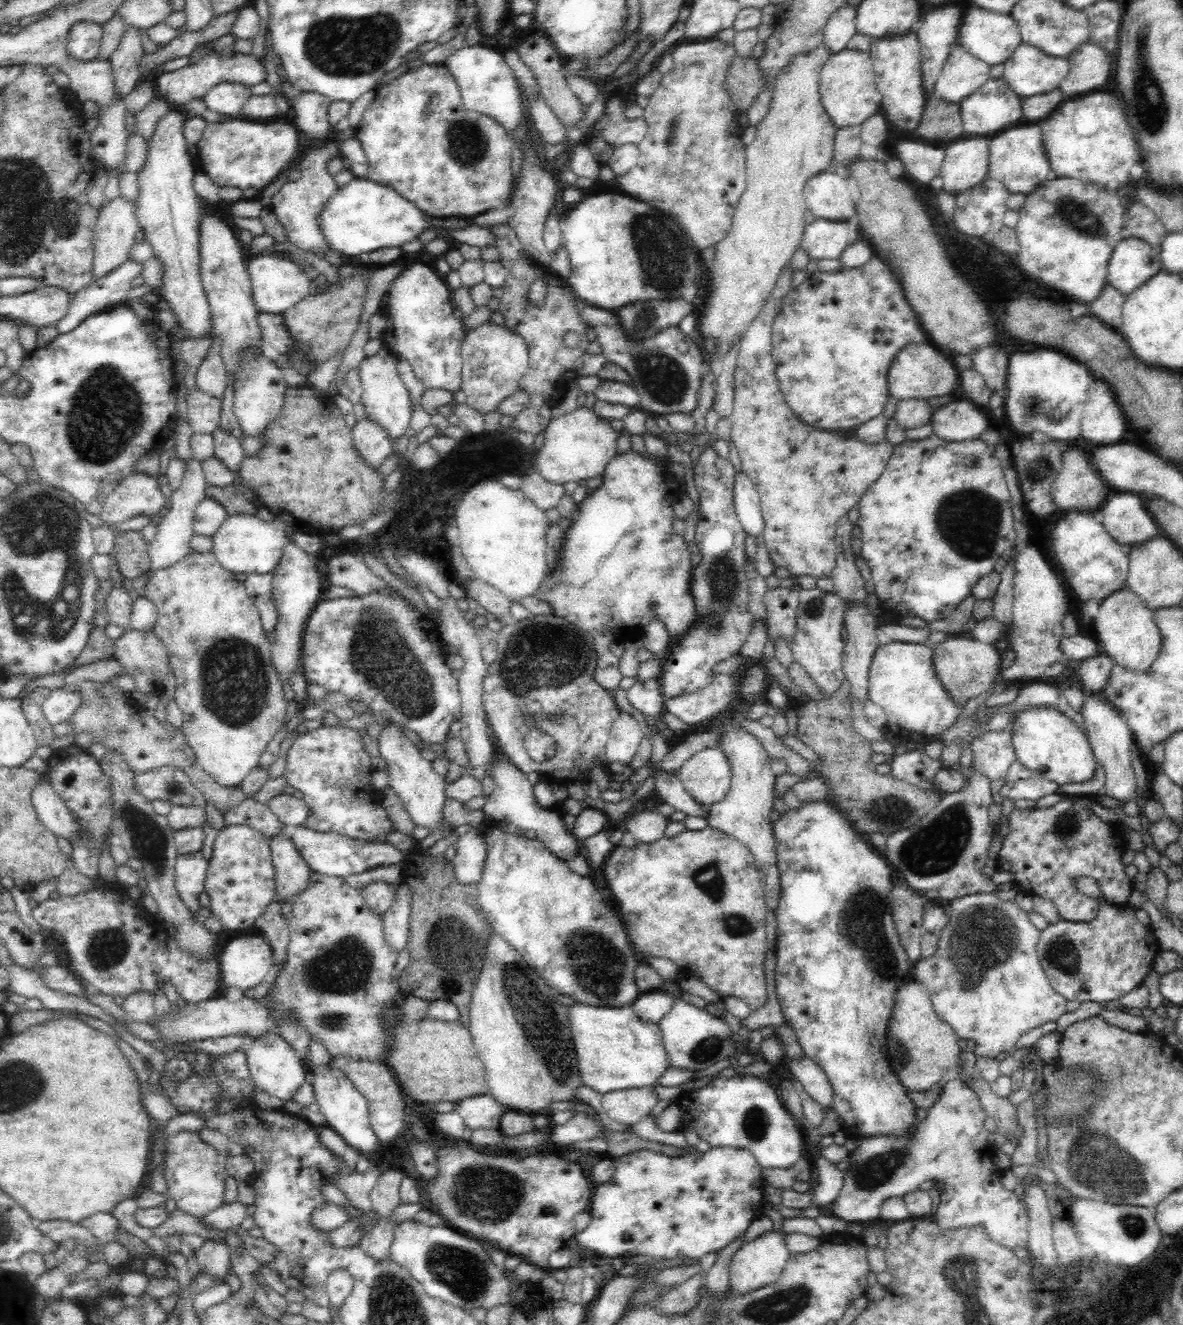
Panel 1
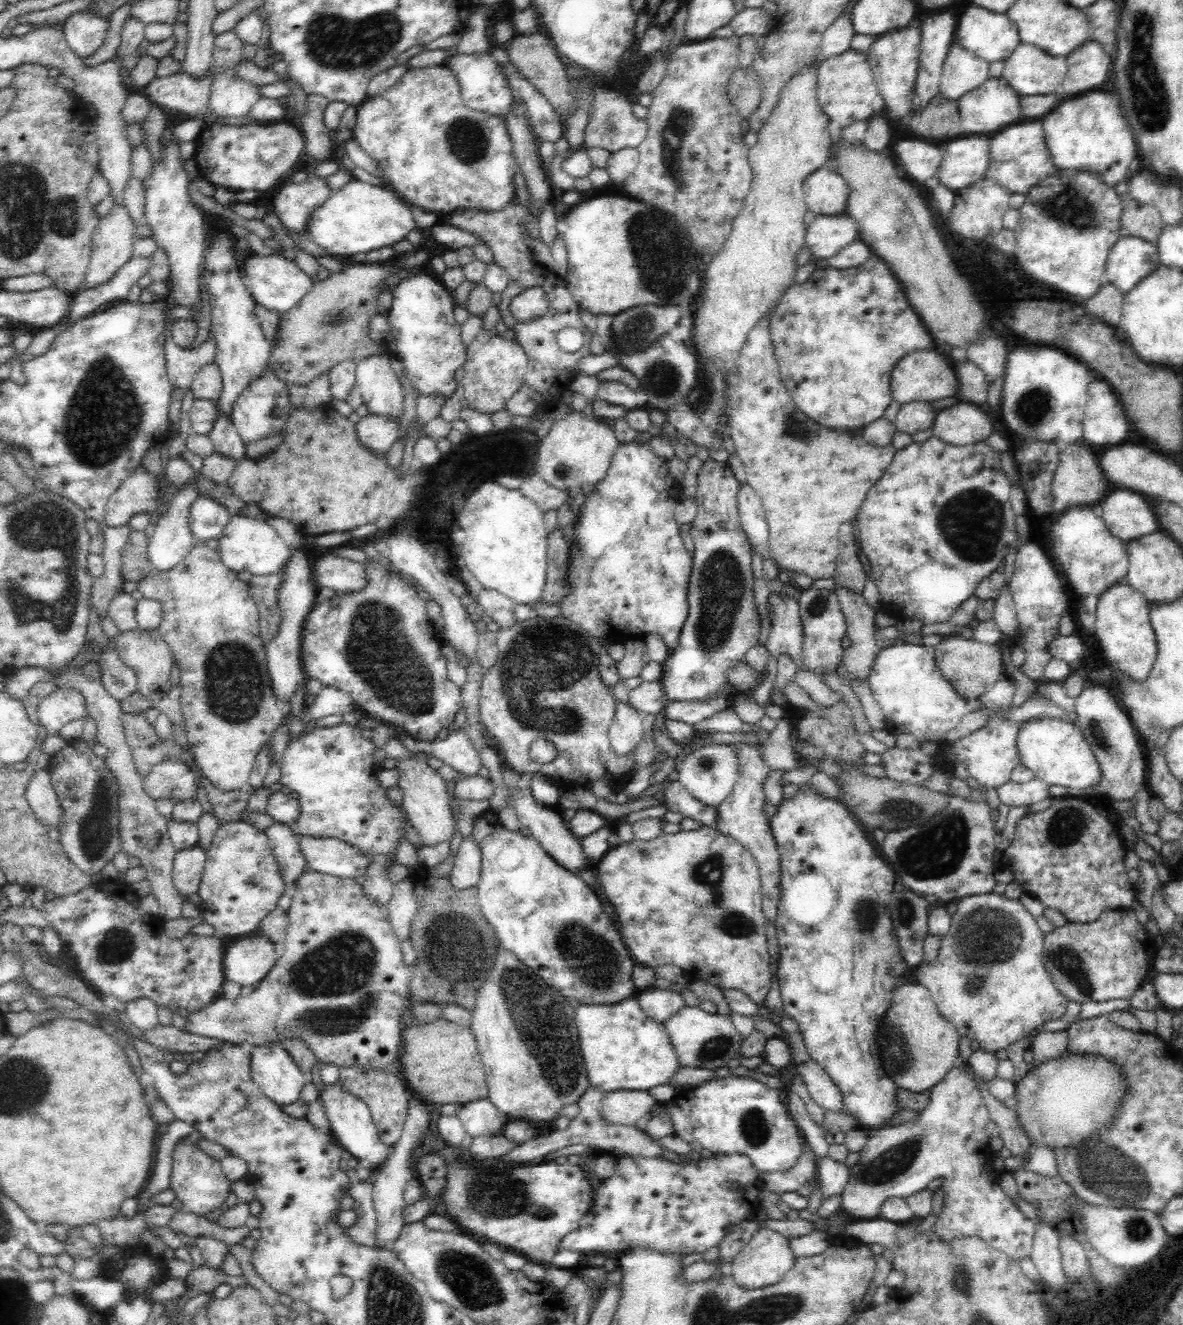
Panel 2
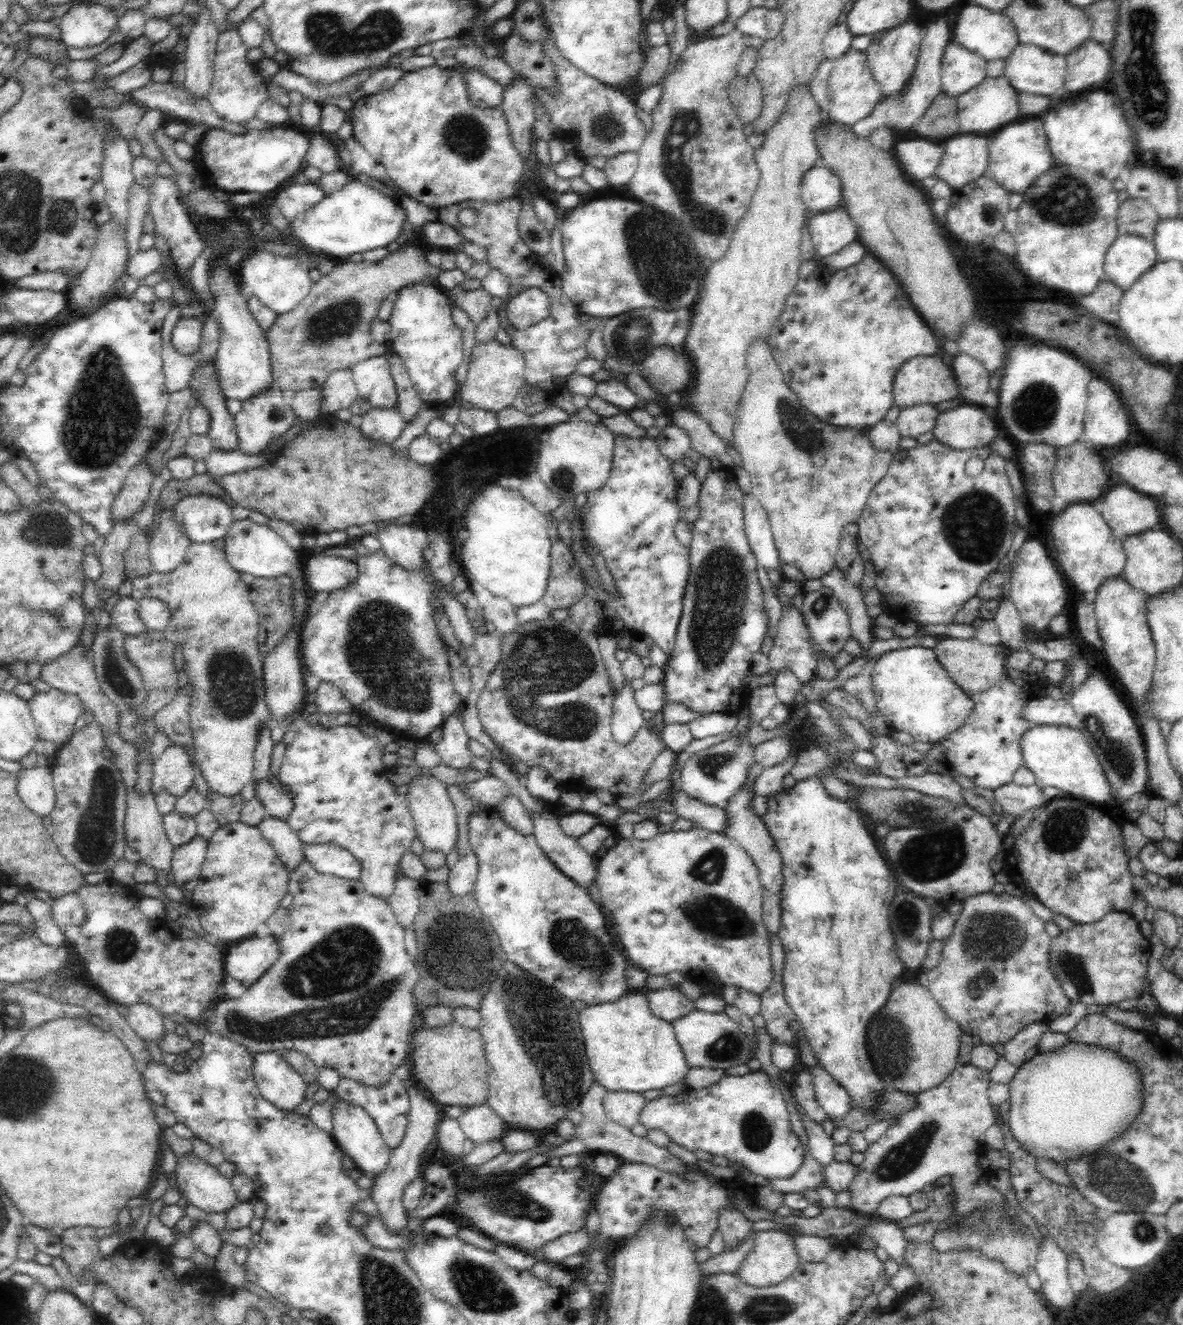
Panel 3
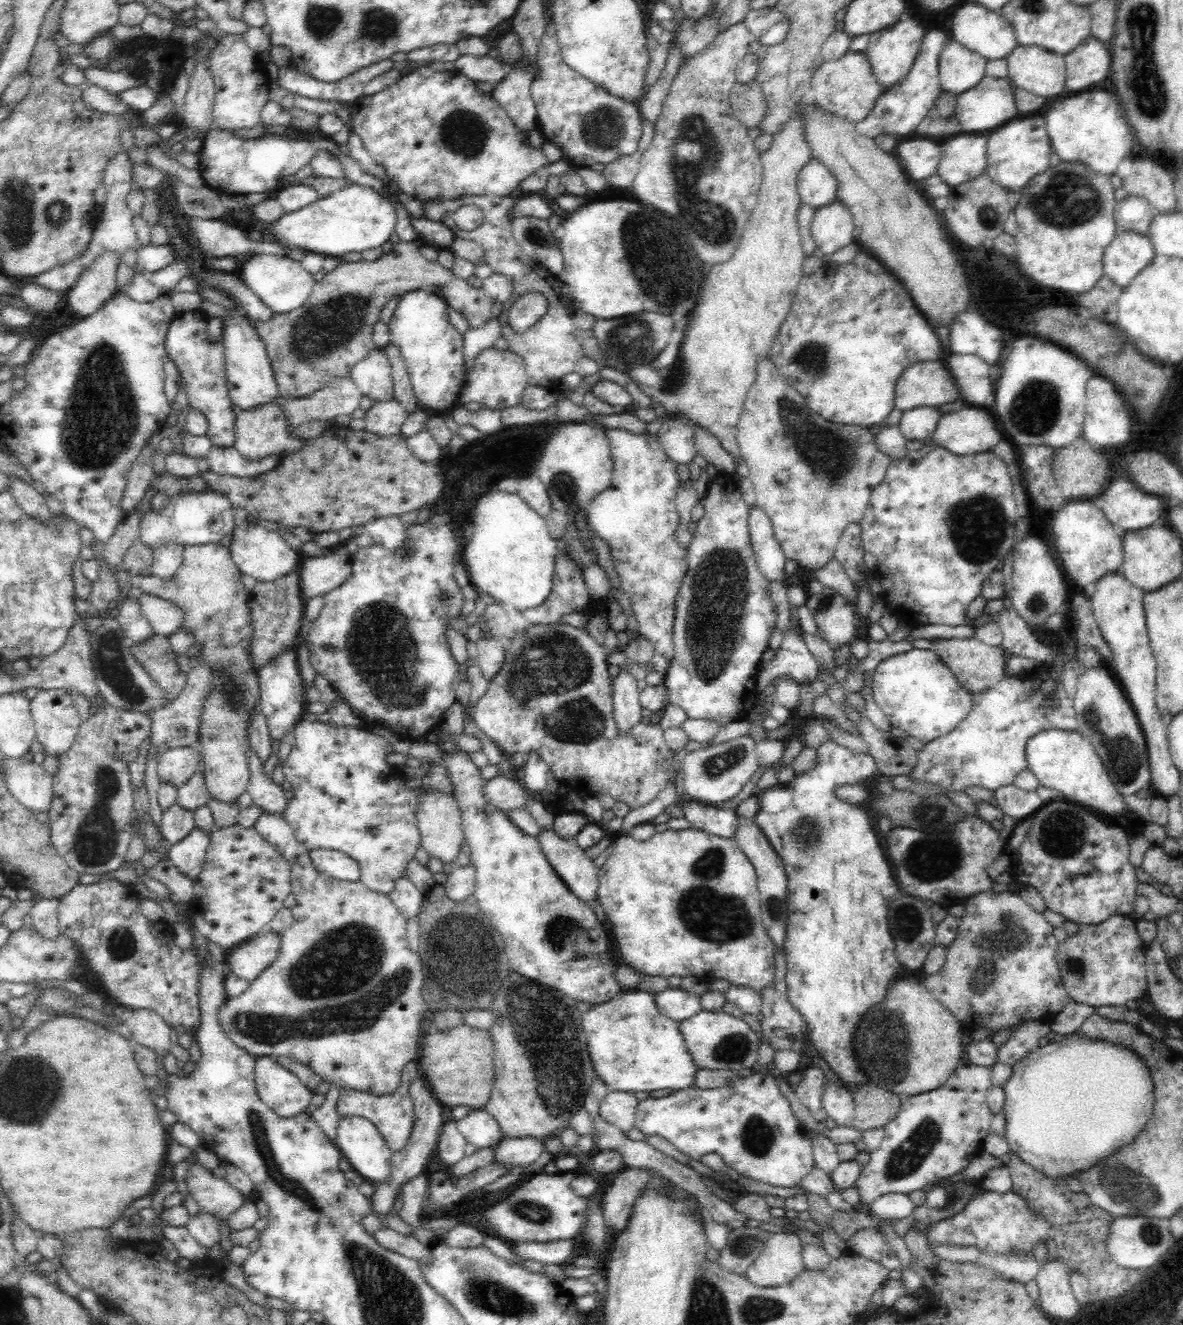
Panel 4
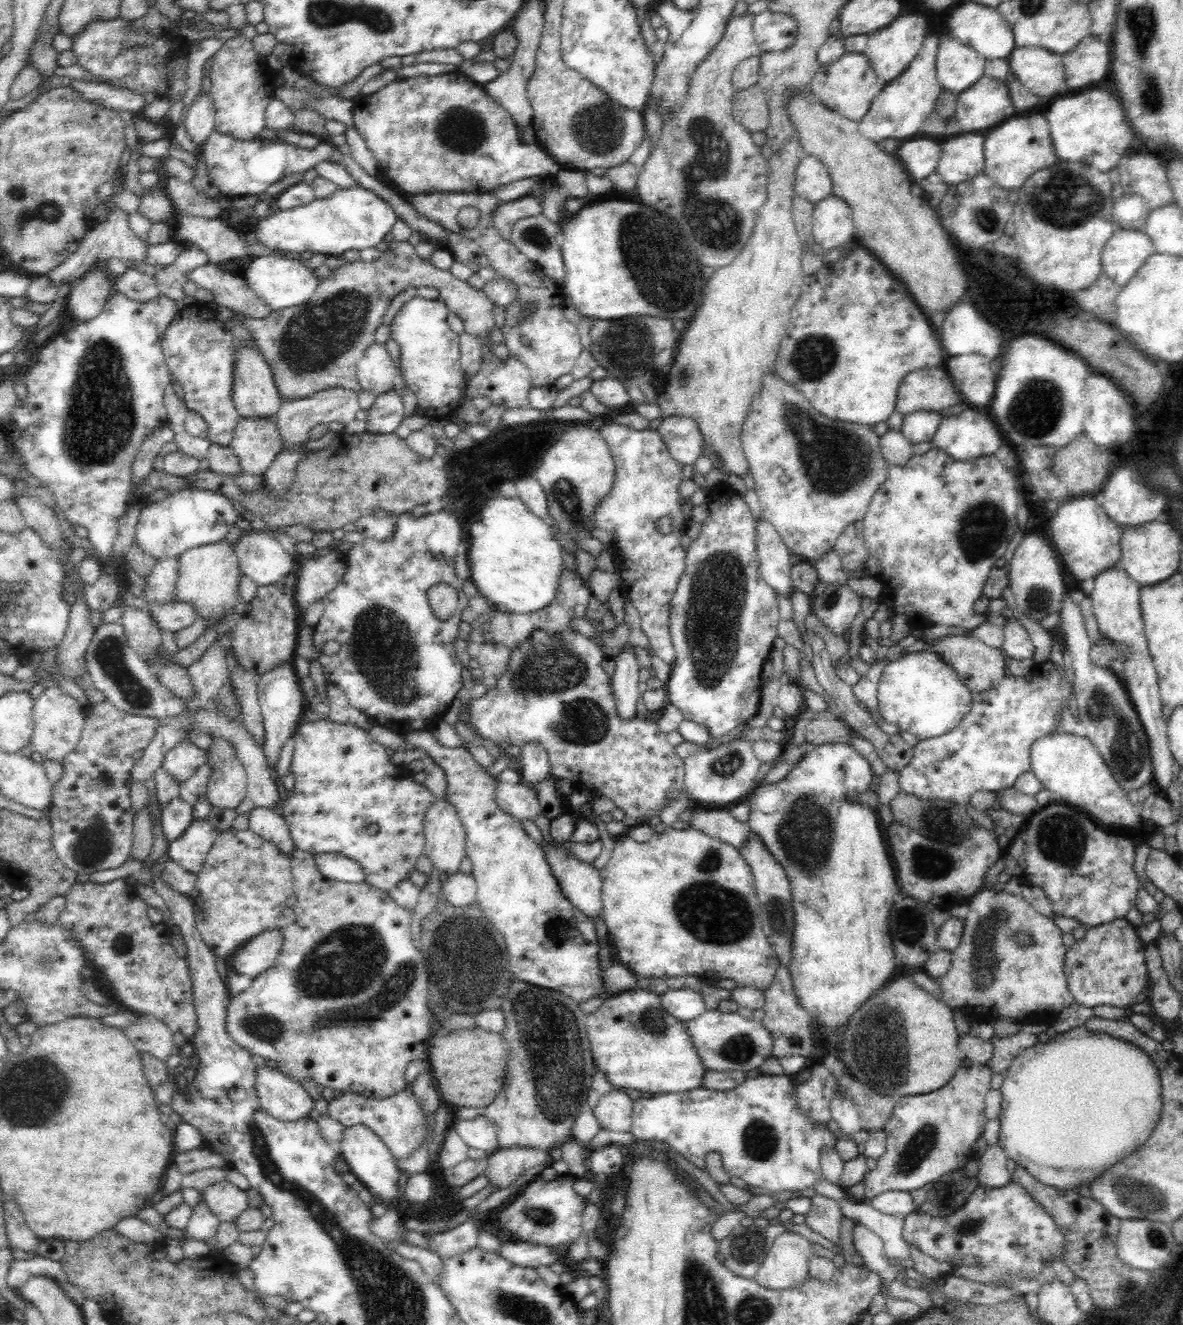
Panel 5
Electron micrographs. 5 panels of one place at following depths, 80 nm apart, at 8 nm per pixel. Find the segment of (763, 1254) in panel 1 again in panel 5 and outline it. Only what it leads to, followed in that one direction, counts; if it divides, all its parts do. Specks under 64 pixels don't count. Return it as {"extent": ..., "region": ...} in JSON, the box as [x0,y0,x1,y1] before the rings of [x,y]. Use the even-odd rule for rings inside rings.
{"extent":[755,1231,815,1290],"region":[[[793,1231],[778,1235],[760,1263],[755,1279],[772,1290],[804,1284],[809,1276],[808,1260],[815,1255],[814,1243]]]}

